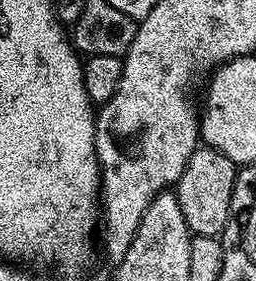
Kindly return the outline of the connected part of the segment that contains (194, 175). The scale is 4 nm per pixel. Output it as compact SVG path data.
M204 144L198 145L189 157L187 168L183 168L183 176L179 176L177 181L175 193L190 235L202 234L216 238L223 234L231 212L232 190L235 188L238 169L238 163Z

